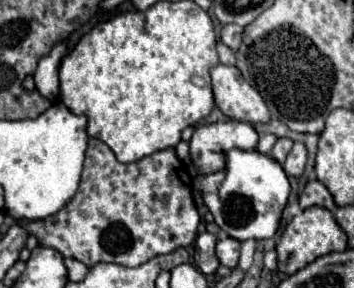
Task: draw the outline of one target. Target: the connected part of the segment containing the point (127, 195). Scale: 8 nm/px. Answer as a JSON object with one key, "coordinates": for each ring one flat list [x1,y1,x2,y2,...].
{"coordinates":[[90,139,82,181,76,195,58,213,40,221,26,223,26,231,36,237,40,247,52,247,64,257,78,259,88,267,98,261,138,267,156,255,172,253,176,247,188,247,196,239,198,223,200,215,192,197,192,177,188,167,176,157,174,147,148,155,134,163,120,163,106,143,100,139]]}

